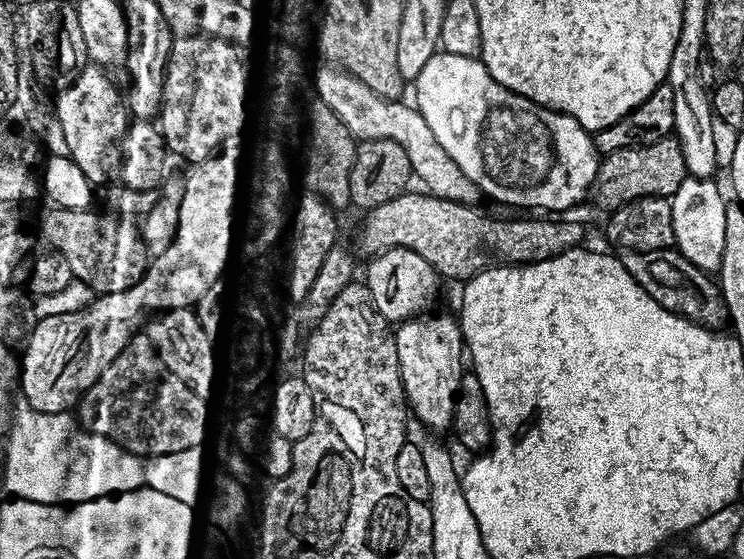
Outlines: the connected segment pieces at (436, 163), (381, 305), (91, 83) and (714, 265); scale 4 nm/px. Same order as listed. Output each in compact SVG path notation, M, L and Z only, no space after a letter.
M323 61L312 74L312 86L320 98L319 103L331 110L350 130L352 136L361 140L388 140L398 142L410 159L413 175L431 195L459 204L479 205L482 200L480 187L462 172L458 162L446 154L446 150L433 130L427 125L419 109L402 100L387 100L370 90L357 76L352 75L332 61Z
M394 247L373 257L366 270L364 283L371 292L372 303L390 324L401 324L405 320L423 315L437 298L442 278L436 268L416 251L405 247Z
M85 66L59 89L54 96L54 111L62 124L68 155L86 174L93 186L103 186L117 175L120 167L120 139L130 123L125 97L116 89L109 73L103 68Z
M685 176L682 186L672 195L674 214L675 249L694 262L704 272L716 274L720 271L722 254L726 250L726 210L728 204L720 193L715 179L703 180L697 176Z

